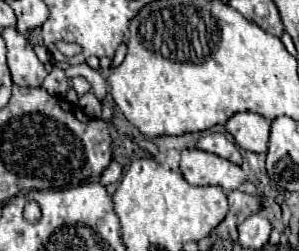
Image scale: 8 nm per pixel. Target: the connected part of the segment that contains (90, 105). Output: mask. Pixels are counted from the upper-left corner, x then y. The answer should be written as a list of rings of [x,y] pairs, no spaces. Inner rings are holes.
[[[94,93],[82,95],[82,97],[78,99],[78,105],[80,105],[82,111],[84,111],[86,115],[90,115],[90,117],[100,117],[100,113],[102,113],[102,103],[96,99]]]

